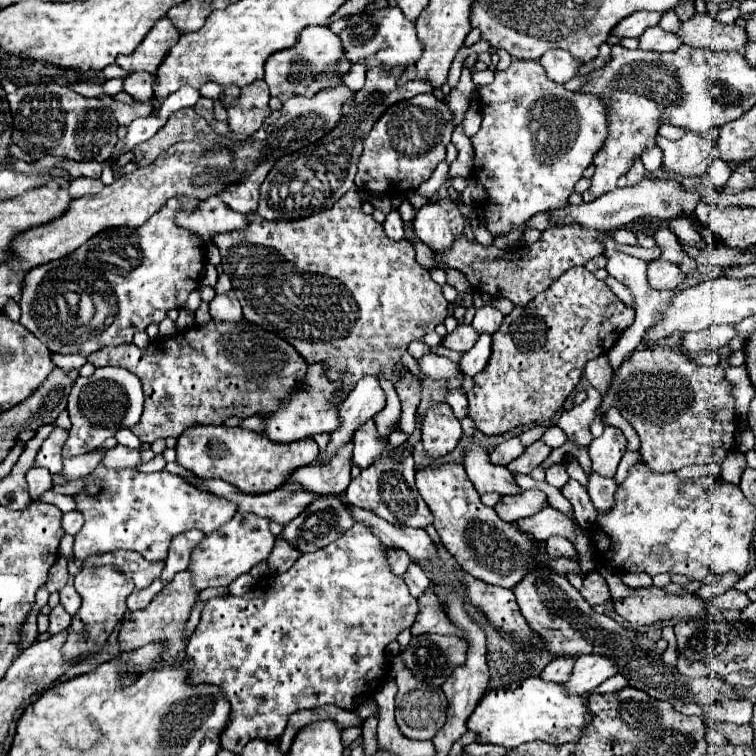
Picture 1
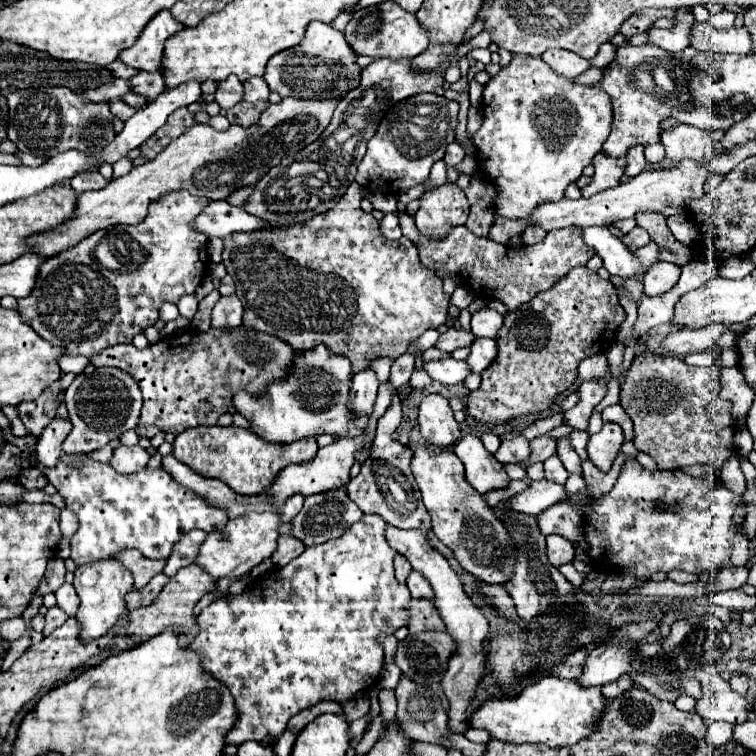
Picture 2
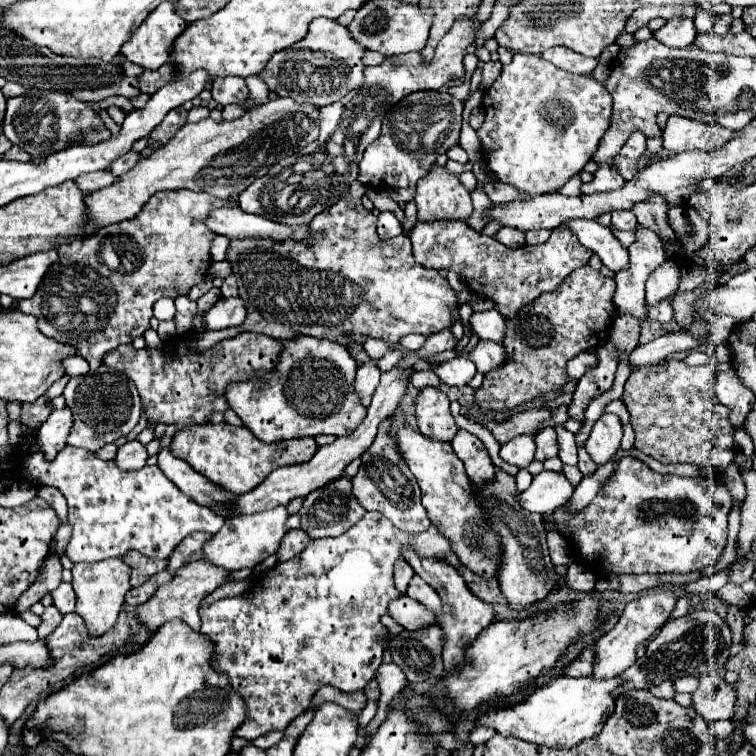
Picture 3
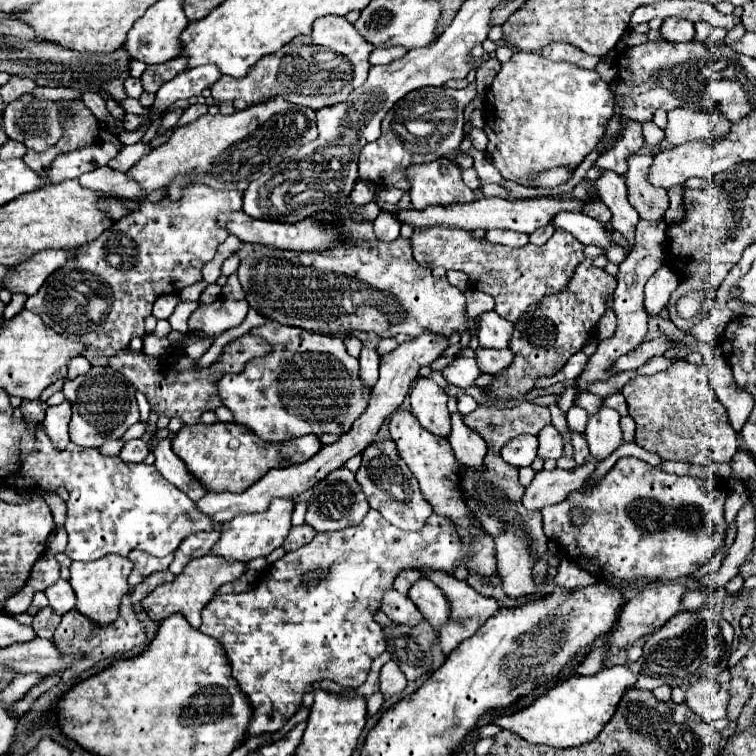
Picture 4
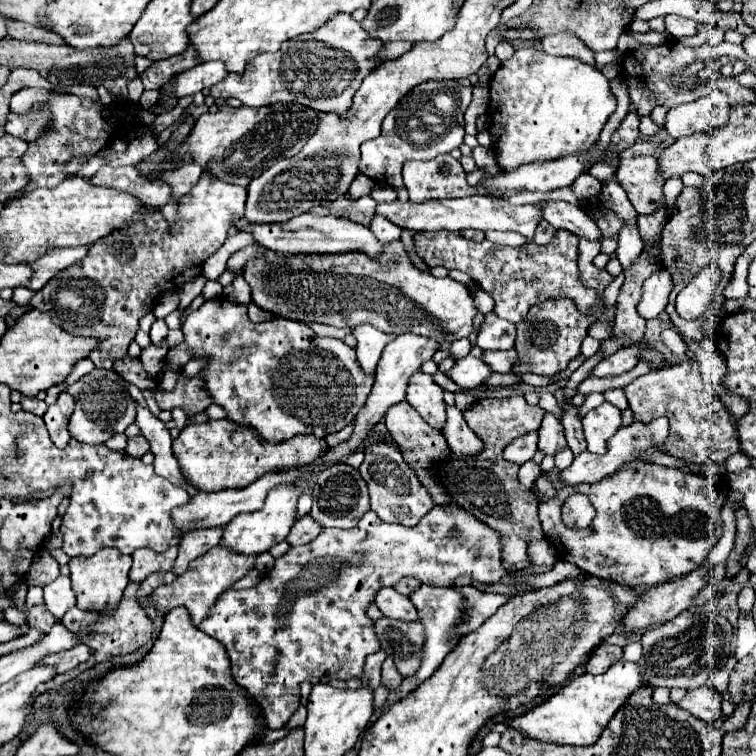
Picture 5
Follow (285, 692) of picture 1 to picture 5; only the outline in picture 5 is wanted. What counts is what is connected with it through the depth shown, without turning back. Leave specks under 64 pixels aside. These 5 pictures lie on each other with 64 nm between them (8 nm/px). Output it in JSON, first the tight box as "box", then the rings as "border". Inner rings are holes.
{"box":[198,504,510,730],"border":[[[456,504],[434,506],[414,528],[382,522],[376,512],[370,510],[350,530],[324,528],[312,542],[292,546],[276,560],[274,568],[264,574],[258,586],[246,590],[224,590],[216,608],[212,608],[198,628],[224,644],[232,662],[234,680],[246,688],[252,700],[256,700],[266,726],[276,730],[286,726],[290,716],[298,710],[300,682],[322,676],[340,680],[362,676],[364,658],[380,648],[380,642],[372,632],[372,620],[366,616],[366,606],[382,586],[394,586],[406,576],[404,562],[432,562],[434,586],[452,586],[458,576],[470,576],[472,580],[494,584],[510,574],[502,562],[500,540],[502,536],[498,532]]]}

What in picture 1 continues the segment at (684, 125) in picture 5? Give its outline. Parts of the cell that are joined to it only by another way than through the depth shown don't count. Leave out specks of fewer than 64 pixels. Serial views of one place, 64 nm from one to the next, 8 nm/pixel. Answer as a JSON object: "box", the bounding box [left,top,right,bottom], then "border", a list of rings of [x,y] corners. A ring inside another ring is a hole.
{"box":[656,130,718,176],"border":[[[686,130],[680,140],[668,140],[658,136],[656,146],[664,150],[662,166],[668,170],[668,174],[698,176],[704,174],[712,160],[718,158],[716,144],[692,130]]]}

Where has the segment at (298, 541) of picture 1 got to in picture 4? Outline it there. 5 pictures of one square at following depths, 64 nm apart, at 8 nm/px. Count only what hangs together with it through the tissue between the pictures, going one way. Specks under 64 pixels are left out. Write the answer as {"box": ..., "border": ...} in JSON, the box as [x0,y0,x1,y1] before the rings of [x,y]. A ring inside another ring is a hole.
{"box":[306,468,370,532],"border":[[[336,468],[332,470],[324,480],[320,480],[320,484],[316,484],[312,488],[312,496],[308,498],[308,512],[306,512],[306,522],[312,524],[316,528],[316,532],[328,532],[328,530],[342,530],[342,528],[350,528],[362,522],[362,518],[366,516],[366,512],[370,510],[368,500],[360,488],[360,484],[356,482],[354,472],[350,472],[348,468]]]}

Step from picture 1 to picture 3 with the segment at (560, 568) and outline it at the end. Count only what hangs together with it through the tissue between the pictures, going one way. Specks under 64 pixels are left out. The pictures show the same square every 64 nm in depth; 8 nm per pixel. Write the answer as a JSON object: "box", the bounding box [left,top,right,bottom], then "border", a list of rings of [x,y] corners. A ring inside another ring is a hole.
{"box":[396,422,500,578],"border":[[[402,422],[396,430],[396,444],[408,468],[418,480],[418,486],[422,490],[422,504],[428,510],[430,520],[436,520],[436,524],[440,524],[440,532],[444,532],[444,536],[452,540],[452,550],[456,552],[460,562],[482,578],[496,576],[496,564],[500,564],[500,550],[496,548],[496,544],[500,544],[500,540],[492,536],[488,520],[484,520],[484,514],[480,512],[480,508],[476,508],[464,464],[458,456],[454,456],[450,442],[440,442],[424,436],[408,422]]]}

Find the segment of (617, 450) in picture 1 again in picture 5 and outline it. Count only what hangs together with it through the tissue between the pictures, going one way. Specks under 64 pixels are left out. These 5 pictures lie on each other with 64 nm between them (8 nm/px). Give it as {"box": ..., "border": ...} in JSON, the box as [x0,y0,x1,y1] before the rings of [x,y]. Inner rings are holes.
{"box":[582,402,622,454],"border":[[[604,402],[602,406],[590,410],[582,418],[582,426],[584,426],[584,438],[586,438],[586,444],[588,444],[588,452],[604,454],[606,442],[622,426],[620,410],[614,404]]]}

